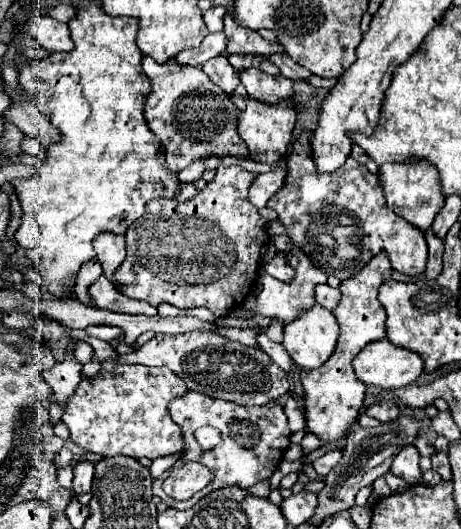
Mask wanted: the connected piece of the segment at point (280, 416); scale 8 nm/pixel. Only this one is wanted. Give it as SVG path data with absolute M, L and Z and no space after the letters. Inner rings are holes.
M187 392L185 396L177 398L177 400L173 400L169 404L169 412L171 412L171 418L181 426L181 432L183 432L183 440L185 440L183 459L177 461L174 466L154 480L153 494L159 496L163 502L167 502L169 508L175 508L175 510L191 508L193 504L197 504L203 496L207 496L213 490L227 488L227 486L249 488L249 486L253 486L253 484L257 484L261 480L271 478L271 474L277 470L279 462L283 460L285 450L289 448L291 430L289 430L283 406L279 402L267 402L263 406L245 408L245 406L239 406L239 404L233 404L233 402L209 398L209 396L199 394L199 392ZM201 426L217 428L221 432L221 436L223 436L223 444L217 446L215 450L207 450L207 452L201 450L201 446L197 444L197 440L193 436L193 432L197 428L201 428ZM189 460L201 462L207 468L211 468L211 472L215 474L215 480L213 480L211 486L207 486L205 490L197 492L189 500L174 500L163 492L161 486L163 486L163 482L173 470L183 466L185 464L183 461L189 462Z

